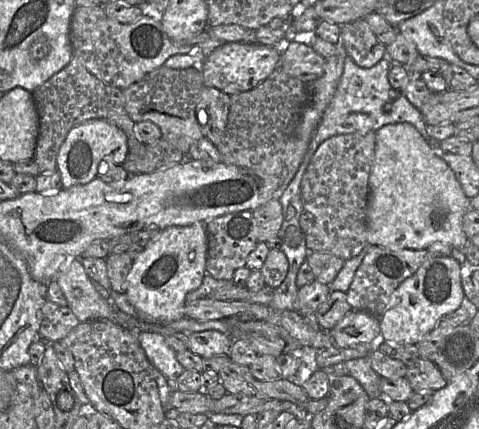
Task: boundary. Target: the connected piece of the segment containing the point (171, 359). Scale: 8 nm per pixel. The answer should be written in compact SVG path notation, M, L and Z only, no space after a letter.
M141 331L138 340L150 363L166 378L176 380L184 372L176 358L177 352L166 343L162 333Z

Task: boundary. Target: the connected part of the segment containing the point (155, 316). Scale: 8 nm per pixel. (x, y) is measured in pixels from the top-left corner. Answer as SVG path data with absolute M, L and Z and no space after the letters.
M196 222L183 227L172 226L160 231L158 237L133 261L125 293L145 322L167 324L185 316L186 296L201 286L206 274L207 254L206 222Z

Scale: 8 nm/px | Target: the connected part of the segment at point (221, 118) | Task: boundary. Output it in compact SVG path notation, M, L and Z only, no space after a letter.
M203 87L197 104L197 120L203 136L218 146L225 135L230 96L214 87Z

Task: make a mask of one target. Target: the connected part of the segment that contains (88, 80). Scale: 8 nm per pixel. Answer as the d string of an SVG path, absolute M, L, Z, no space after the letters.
M76 56L72 57L66 67L36 88L32 92L32 97L37 110L39 125L34 160L40 173L57 172L57 156L70 130L93 119L106 120L115 124L127 136L128 155L144 157L146 145L135 136L135 122L125 109L122 90L96 78Z

